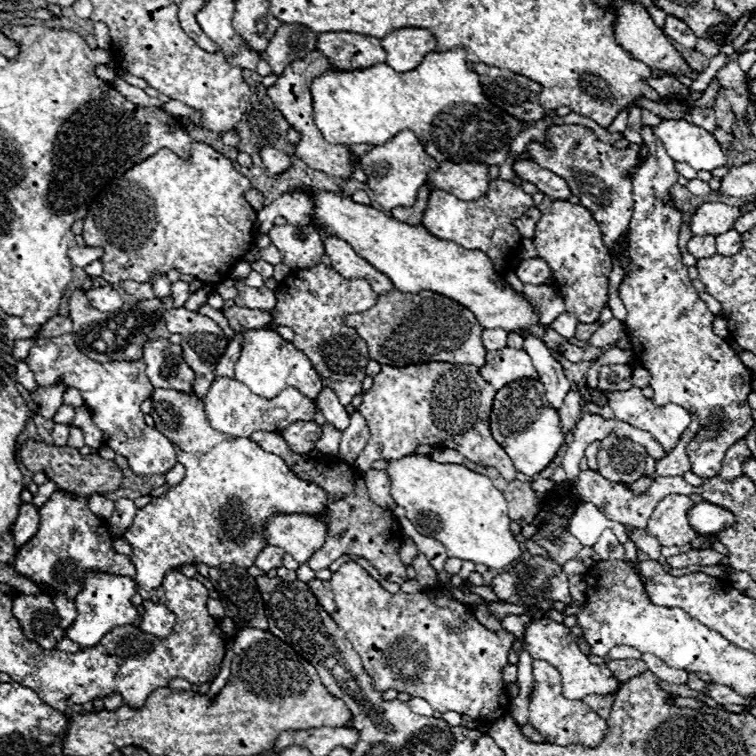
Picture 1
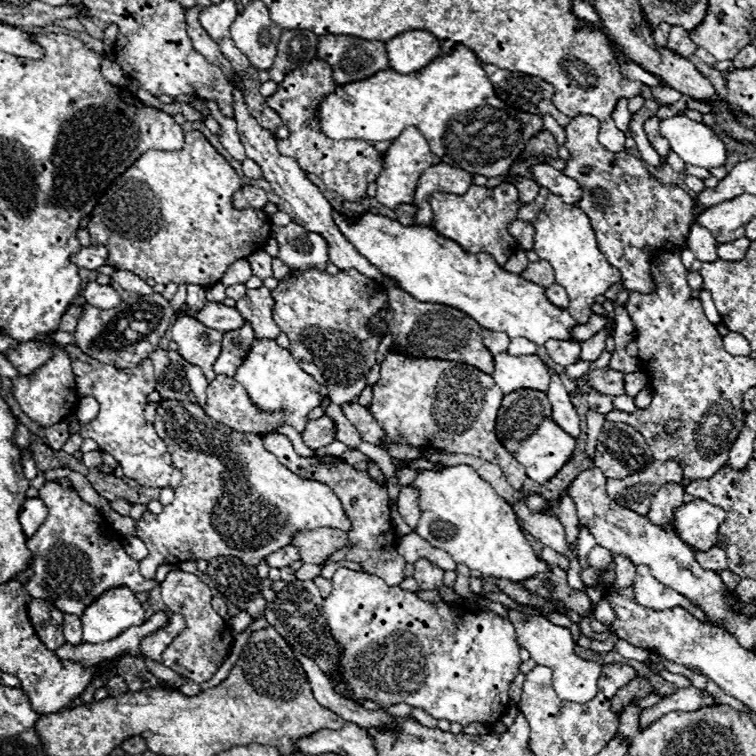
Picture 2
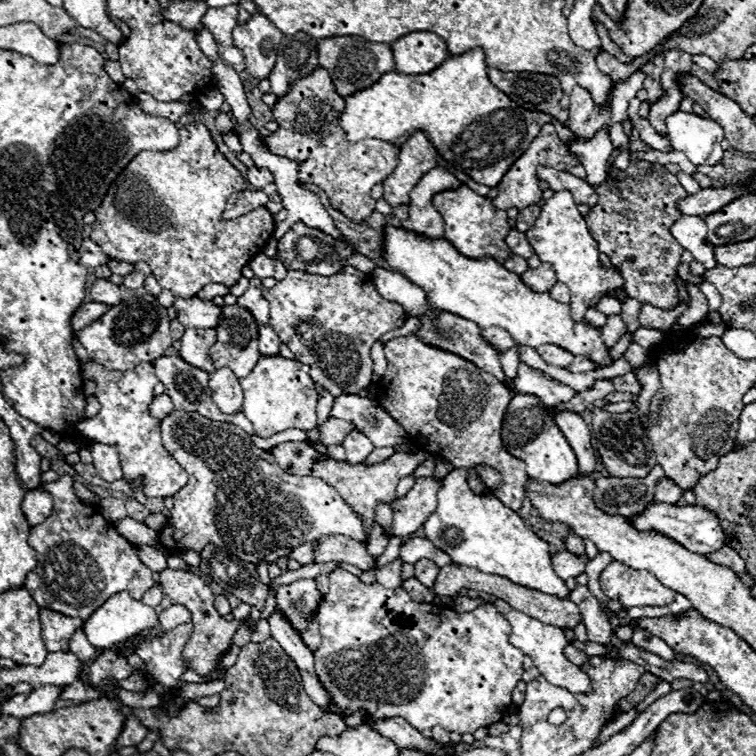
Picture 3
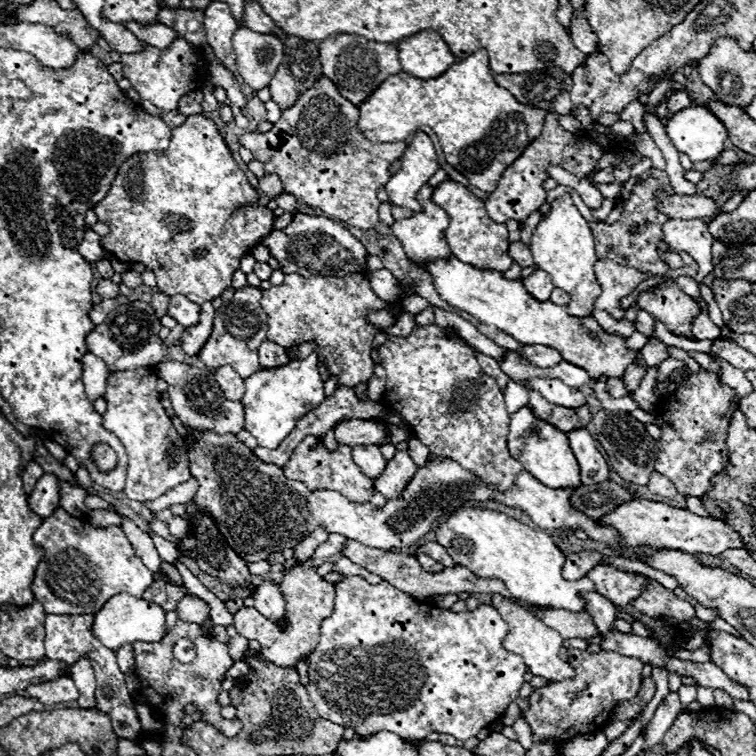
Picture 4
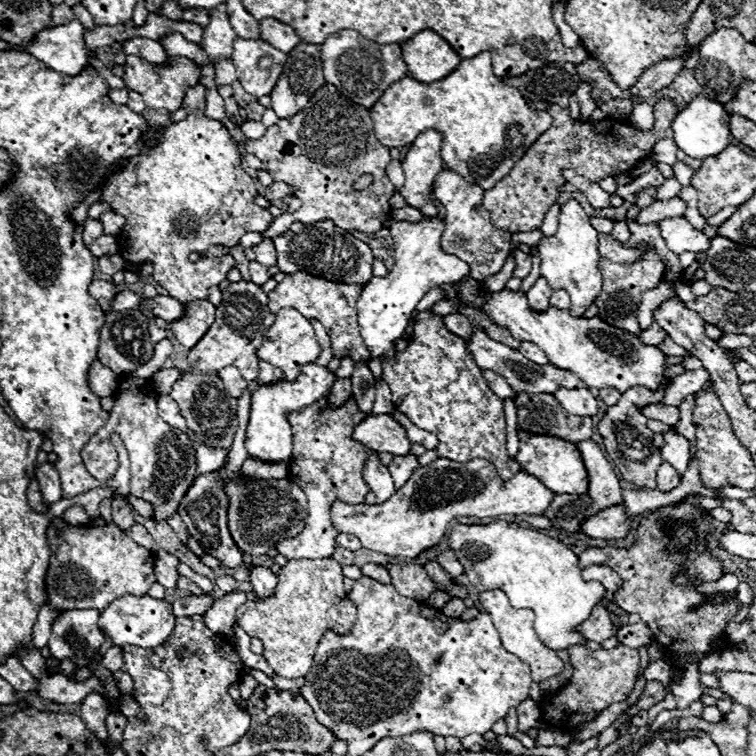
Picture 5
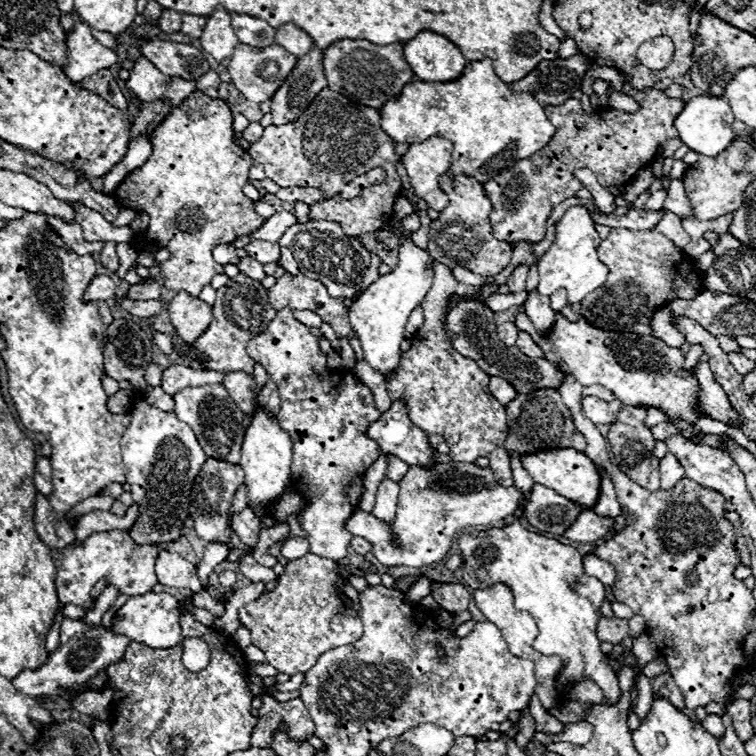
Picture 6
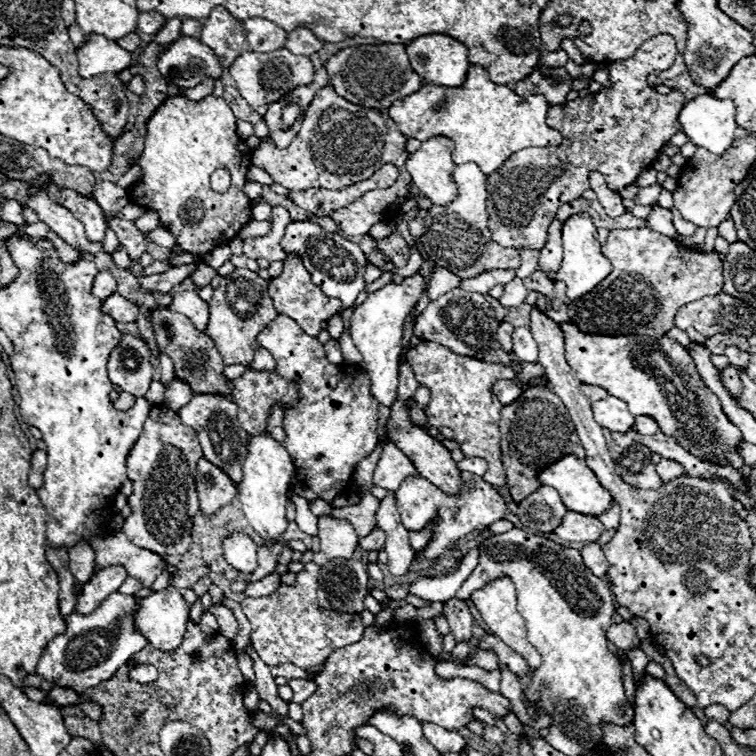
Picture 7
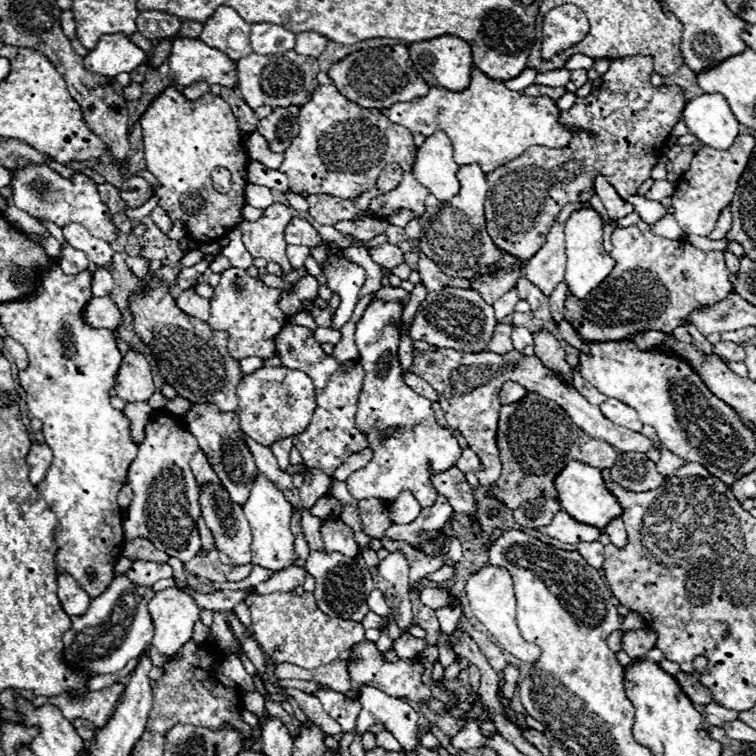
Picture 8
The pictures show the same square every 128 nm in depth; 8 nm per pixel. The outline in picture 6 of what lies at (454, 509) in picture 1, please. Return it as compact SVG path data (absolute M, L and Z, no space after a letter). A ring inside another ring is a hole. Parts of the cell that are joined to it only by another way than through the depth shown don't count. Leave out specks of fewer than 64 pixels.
M518 522L504 528L460 534L458 544L464 558L464 582L478 590L496 582L506 584L514 594L516 610L526 610L536 620L538 636L536 642L532 642L532 648L544 656L562 658L556 690L568 694L582 678L590 678L600 686L608 706L614 706L622 696L618 676L596 638L596 622L602 616L600 604L604 602L606 592L600 580L584 574L578 550L560 544L554 538L528 532Z

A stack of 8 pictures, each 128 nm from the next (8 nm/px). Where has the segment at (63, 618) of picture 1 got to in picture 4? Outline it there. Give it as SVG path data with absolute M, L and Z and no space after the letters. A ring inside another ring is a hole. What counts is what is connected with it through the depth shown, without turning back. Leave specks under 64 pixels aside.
M82 658L78 664L72 666L72 680L80 690L80 698L78 698L80 708L96 708L96 696L94 696L96 680L88 658Z

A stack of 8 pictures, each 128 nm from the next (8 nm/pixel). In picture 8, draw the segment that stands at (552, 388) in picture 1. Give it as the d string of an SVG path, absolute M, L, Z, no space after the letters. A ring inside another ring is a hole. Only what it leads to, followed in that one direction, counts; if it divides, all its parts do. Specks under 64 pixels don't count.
M616 518L612 520L602 532L606 532L610 536L610 542L616 546L616 548L624 548L626 546L626 530L624 530L624 524L622 524L622 518Z

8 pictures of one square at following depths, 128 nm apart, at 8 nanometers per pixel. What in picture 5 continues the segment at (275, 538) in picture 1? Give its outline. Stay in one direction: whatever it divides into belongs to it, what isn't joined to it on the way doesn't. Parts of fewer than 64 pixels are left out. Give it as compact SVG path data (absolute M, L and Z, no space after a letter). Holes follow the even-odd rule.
M394 564L394 566L386 566L386 570L390 572L392 586L402 596L408 596L412 600L422 602L432 592L436 592L434 582L428 578L428 574L426 574L426 570L422 566L416 566L416 564ZM598 604L598 606L592 610L590 618L588 618L584 624L580 624L576 630L582 632L582 634L586 636L586 640L604 642L604 640L616 636L618 630L620 630L620 626L616 628L616 626L612 624L610 614L606 612L606 608L604 608L602 604Z

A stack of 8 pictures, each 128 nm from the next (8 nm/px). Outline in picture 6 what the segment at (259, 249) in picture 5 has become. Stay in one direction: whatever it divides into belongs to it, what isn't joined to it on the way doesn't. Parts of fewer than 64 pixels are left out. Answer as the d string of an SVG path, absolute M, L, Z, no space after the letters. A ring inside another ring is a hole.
M252 240L246 248L250 258L258 260L260 264L268 264L268 262L278 262L280 260L280 246L278 242L264 242L264 240Z

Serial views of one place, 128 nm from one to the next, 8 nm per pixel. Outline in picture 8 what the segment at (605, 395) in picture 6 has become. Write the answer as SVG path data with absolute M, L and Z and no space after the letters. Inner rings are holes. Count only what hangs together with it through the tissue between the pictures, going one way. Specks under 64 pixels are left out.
M578 366L574 368L574 386L578 388L578 392L590 402L590 404L602 404L604 400L606 400L606 396L604 394L600 394L594 386L590 386L582 376L580 376L580 370L578 370Z

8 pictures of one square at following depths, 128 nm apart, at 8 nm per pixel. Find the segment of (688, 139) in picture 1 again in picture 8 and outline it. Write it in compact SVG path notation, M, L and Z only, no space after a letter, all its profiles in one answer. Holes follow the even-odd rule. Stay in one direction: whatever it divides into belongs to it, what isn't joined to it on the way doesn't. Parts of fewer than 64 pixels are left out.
M702 94L688 100L682 120L704 146L716 150L728 150L740 132L740 122L720 94Z

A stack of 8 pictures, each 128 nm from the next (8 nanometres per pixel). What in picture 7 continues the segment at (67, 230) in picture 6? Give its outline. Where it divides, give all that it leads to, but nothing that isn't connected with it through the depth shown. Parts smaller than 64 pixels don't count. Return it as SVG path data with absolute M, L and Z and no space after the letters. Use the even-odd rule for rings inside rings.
M36 222L32 226L18 226L20 230L24 230L28 236L36 236L36 238L46 238L46 232L50 230L44 222Z

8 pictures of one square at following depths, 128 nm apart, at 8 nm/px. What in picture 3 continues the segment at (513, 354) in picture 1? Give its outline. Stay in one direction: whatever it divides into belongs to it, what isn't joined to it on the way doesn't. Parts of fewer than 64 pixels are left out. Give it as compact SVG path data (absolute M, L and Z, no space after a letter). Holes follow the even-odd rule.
M526 364L518 366L518 376L514 386L522 392L522 394L532 394L538 396L540 402L554 406L554 404L564 404L568 400L572 400L576 396L576 390L546 376L540 370L532 370Z

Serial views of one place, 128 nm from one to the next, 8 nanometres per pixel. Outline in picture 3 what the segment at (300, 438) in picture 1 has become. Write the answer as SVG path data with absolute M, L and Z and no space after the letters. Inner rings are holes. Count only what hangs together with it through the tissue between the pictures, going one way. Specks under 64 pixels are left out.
M328 418L322 428L320 428L320 440L322 444L330 446L330 444L342 444L344 438L356 430L356 426L348 424L346 420L340 420L340 418Z

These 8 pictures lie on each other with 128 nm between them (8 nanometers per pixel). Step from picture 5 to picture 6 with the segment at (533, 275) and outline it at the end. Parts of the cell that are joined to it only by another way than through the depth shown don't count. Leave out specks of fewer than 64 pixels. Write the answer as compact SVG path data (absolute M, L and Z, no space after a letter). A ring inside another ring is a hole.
M518 292L518 294L494 294L488 298L488 306L498 312L498 310L506 310L510 306L516 306L516 304L524 304L526 302L526 296L528 292Z

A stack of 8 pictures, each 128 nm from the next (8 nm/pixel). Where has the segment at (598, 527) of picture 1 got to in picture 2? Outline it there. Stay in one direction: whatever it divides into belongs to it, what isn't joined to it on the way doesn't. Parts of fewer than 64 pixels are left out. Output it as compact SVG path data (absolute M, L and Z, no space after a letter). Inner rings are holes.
M584 528L580 530L580 536L578 536L578 562L582 568L588 568L588 562L586 562L586 556L588 552L596 546L596 540L592 540L594 536L590 536L590 532Z

